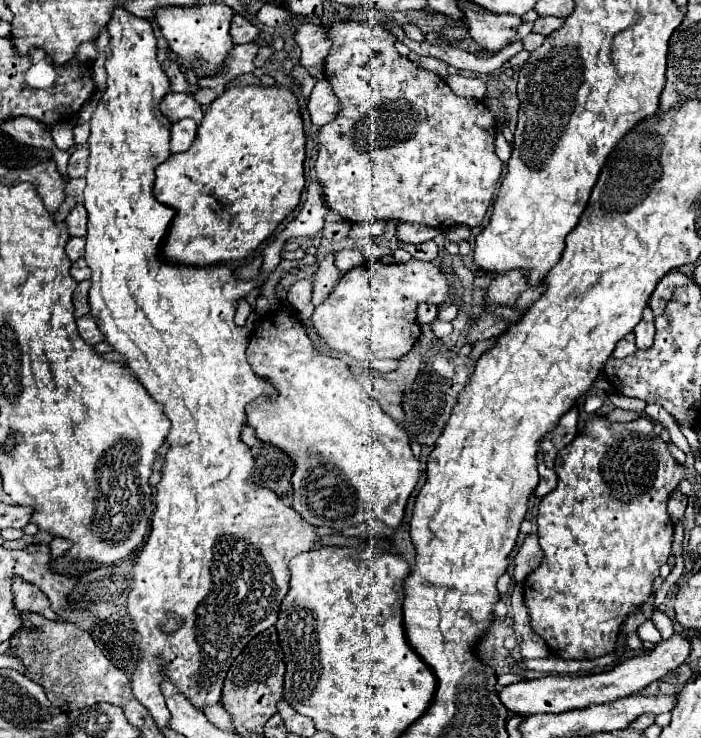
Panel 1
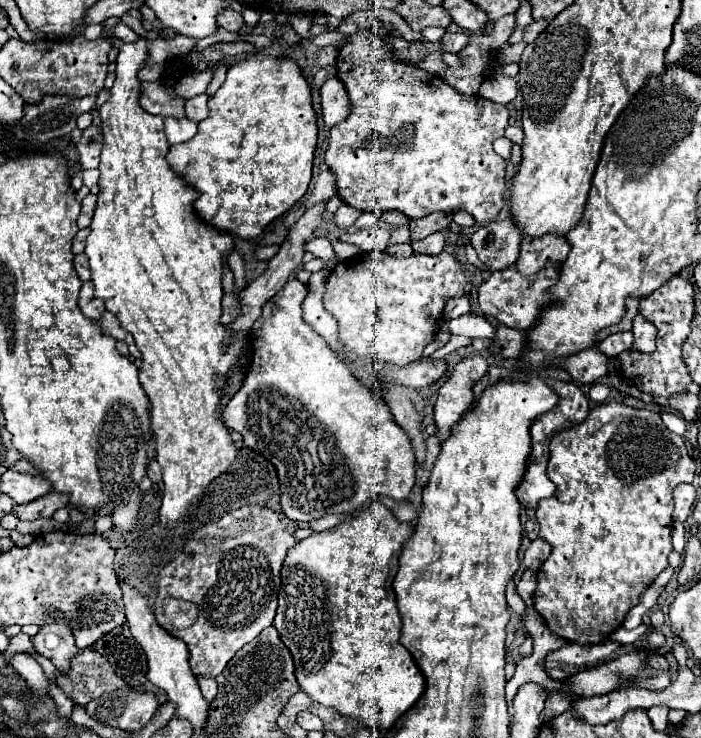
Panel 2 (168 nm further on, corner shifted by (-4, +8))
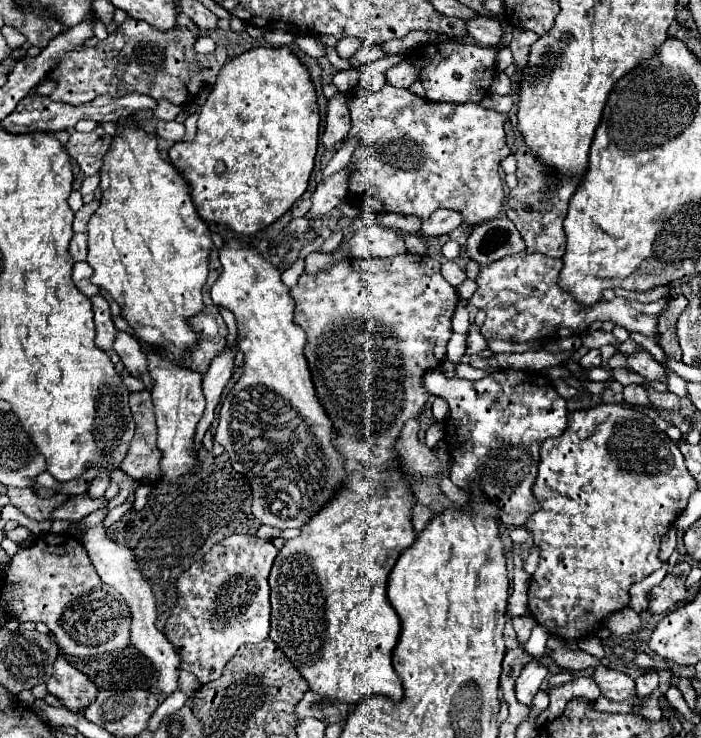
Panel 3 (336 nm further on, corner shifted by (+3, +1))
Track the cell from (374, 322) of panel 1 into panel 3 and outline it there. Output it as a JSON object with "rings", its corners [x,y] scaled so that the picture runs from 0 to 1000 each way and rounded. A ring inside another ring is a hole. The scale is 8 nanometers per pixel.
{"rings":[[[575,343],[575,346],[563,346],[563,348],[552,348],[552,351],[538,351],[538,348],[532,348],[532,351],[486,351],[478,359],[472,359],[469,364],[458,364],[452,370],[432,367],[427,375],[427,383],[415,392],[415,402],[421,405],[421,430],[418,432],[438,451],[435,484],[438,484],[441,503],[447,511],[449,533],[452,533],[452,541],[458,543],[458,549],[464,551],[464,560],[475,570],[475,581],[478,581],[475,606],[481,606],[481,611],[492,622],[489,636],[492,636],[495,646],[486,654],[486,663],[481,663],[481,668],[475,671],[475,679],[469,679],[469,684],[464,684],[464,690],[458,690],[458,695],[449,695],[441,703],[441,709],[435,709],[429,714],[429,725],[421,730],[412,730],[404,738],[404,747],[398,747],[398,752],[392,755],[392,763],[389,763],[389,771],[384,779],[384,795],[387,795],[387,858],[384,858],[384,863],[418,896],[418,901],[424,901],[429,915],[438,920],[441,934],[447,934],[449,939],[455,939],[466,947],[481,947],[481,950],[489,950],[498,955],[509,955],[512,950],[518,950],[529,939],[544,939],[544,942],[552,942],[563,950],[575,942],[572,923],[569,923],[569,917],[558,901],[558,885],[561,885],[561,879],[566,874],[566,863],[572,858],[572,841],[569,841],[569,833],[552,809],[552,782],[555,782],[563,760],[569,757],[569,749],[575,749],[578,741],[583,744],[595,730],[595,722],[592,722],[589,709],[586,709],[586,690],[595,682],[595,676],[589,668],[589,657],[578,646],[572,627],[566,622],[563,598],[569,595],[569,587],[572,587],[581,568],[598,568],[598,562],[601,562],[601,557],[612,541],[612,530],[601,522],[601,511],[606,508],[606,500],[623,500],[635,489],[638,462],[646,454],[643,430],[646,430],[646,421],[655,411],[655,400],[652,400],[652,392],[643,389],[629,375],[626,364],[629,364],[629,356],[623,351],[609,348],[609,346],[586,346],[586,343]]]}

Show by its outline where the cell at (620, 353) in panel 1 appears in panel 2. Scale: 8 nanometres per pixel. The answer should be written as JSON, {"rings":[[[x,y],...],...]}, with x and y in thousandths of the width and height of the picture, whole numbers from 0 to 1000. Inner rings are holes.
{"rings":[[[896,447],[896,450],[879,450],[879,453],[870,453],[864,461],[859,461],[853,466],[853,474],[862,477],[864,482],[876,485],[882,482],[884,477],[890,474],[899,474],[902,472],[902,463],[904,463],[904,453]]]}

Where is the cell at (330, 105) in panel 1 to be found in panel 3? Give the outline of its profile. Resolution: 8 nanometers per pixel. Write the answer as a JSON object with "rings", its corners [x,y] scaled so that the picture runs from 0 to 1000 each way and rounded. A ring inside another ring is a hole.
{"rings":[[[484,126],[469,137],[469,150],[466,150],[466,169],[461,180],[461,196],[464,202],[481,199],[498,180],[501,164],[498,164],[498,148],[492,140],[492,129]]]}

